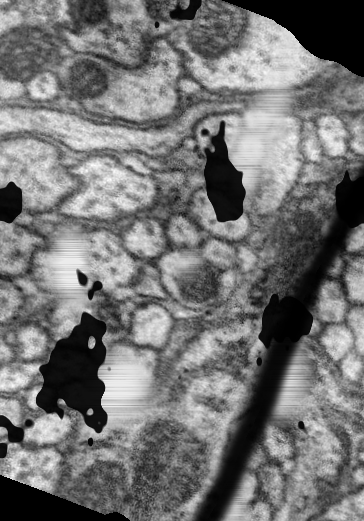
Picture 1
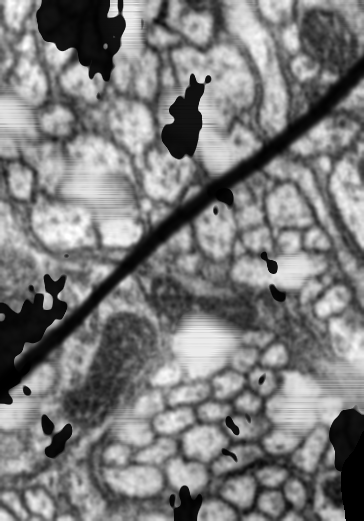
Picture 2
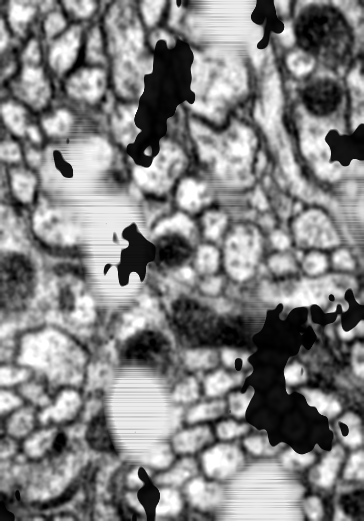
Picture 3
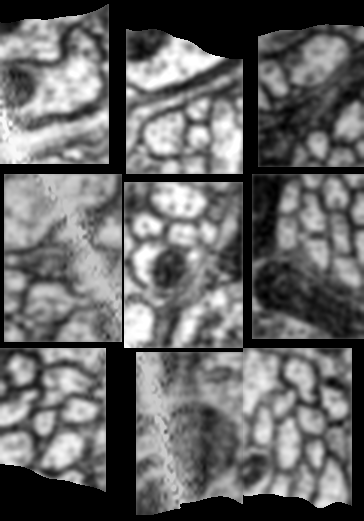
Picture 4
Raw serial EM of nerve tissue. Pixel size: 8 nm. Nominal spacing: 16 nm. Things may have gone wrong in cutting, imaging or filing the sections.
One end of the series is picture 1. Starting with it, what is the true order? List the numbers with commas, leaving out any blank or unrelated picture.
1, 3, 4, 2

